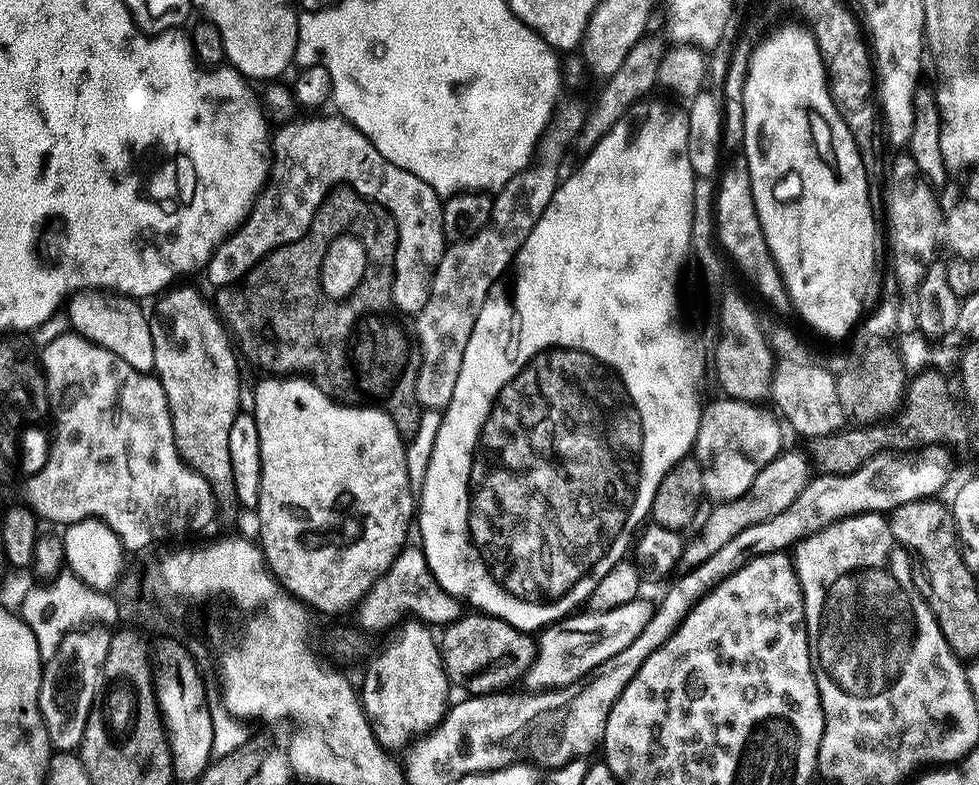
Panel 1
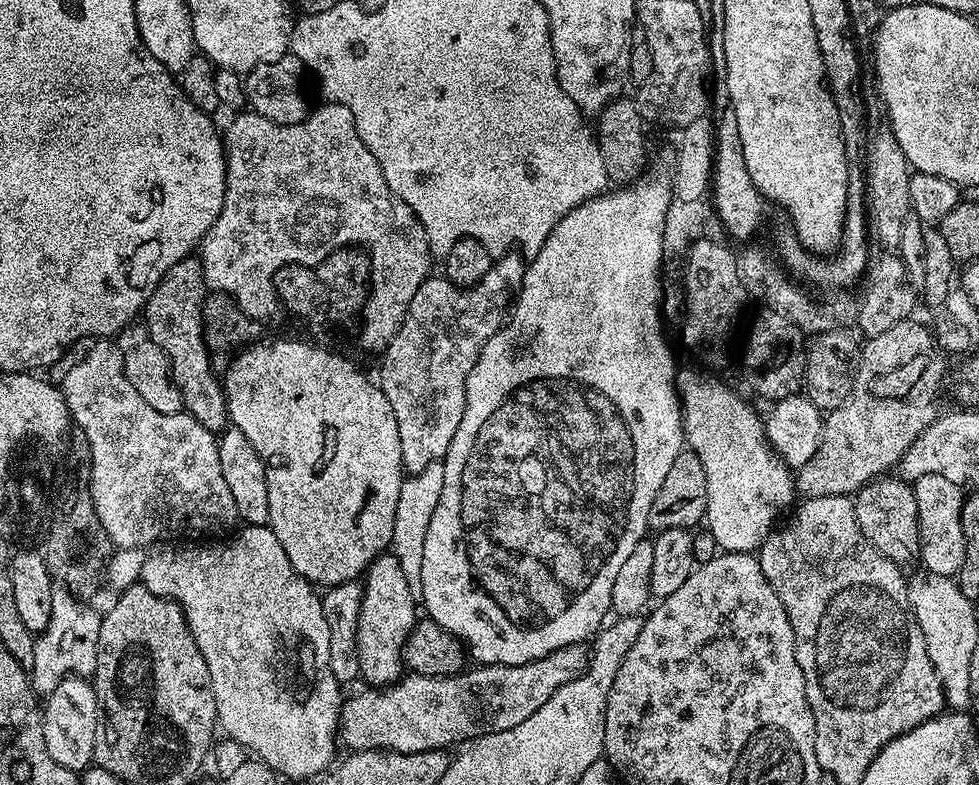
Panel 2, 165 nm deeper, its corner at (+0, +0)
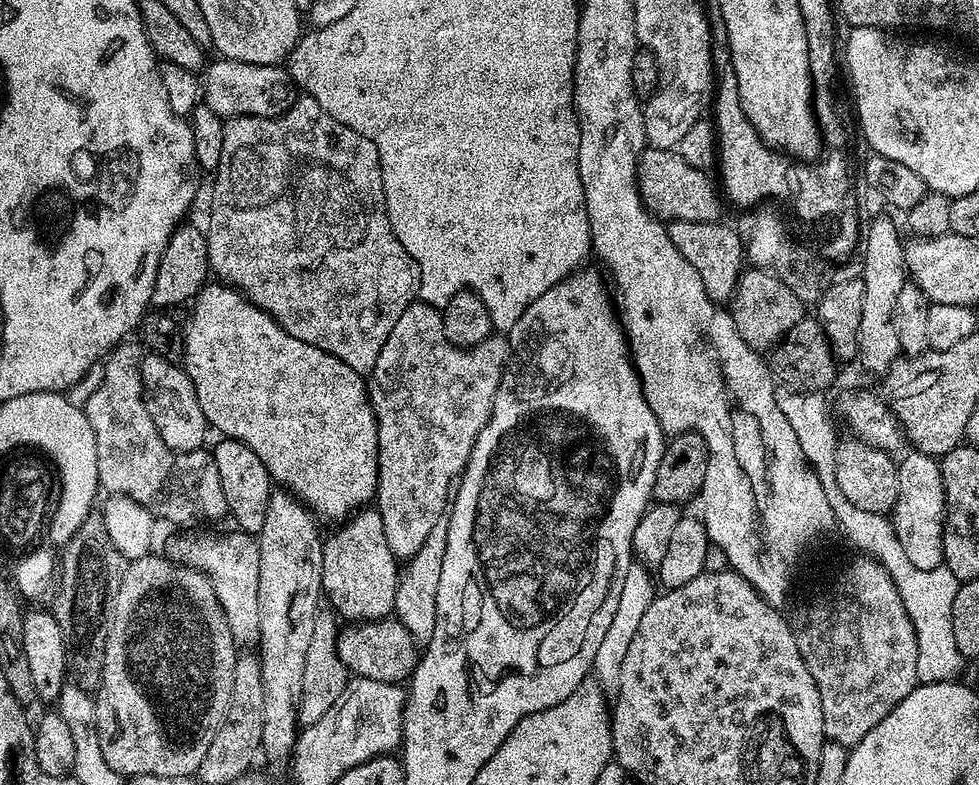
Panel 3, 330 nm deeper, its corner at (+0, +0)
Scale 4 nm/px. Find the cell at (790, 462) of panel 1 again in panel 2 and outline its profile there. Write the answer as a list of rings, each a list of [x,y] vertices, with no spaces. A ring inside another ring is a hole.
[[[909,318],[890,326],[890,330],[882,330],[882,334],[871,337],[867,343],[864,357],[856,368],[856,374],[851,377],[852,391],[840,406],[824,416],[818,450],[795,473],[797,493],[805,497],[852,496],[865,484],[883,477],[887,468],[899,465],[902,454],[910,450],[912,443],[936,421],[941,411],[940,391],[944,388],[949,357],[929,329],[927,332],[916,318]]]

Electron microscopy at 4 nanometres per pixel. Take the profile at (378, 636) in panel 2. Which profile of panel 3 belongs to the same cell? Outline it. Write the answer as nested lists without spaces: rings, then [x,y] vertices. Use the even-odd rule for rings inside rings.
[[[357,511],[351,519],[341,523],[337,528],[340,529],[332,537],[327,537],[324,540],[322,592],[326,597],[327,603],[334,609],[337,617],[344,619],[345,616],[345,621],[348,622],[367,622],[391,617],[395,606],[398,557],[393,554],[386,542],[386,526],[382,526],[382,518],[379,511]]]

